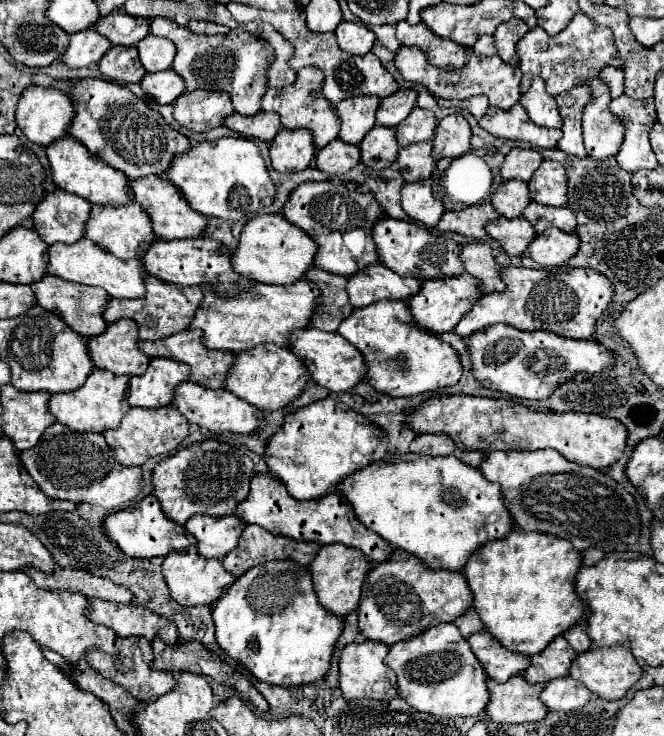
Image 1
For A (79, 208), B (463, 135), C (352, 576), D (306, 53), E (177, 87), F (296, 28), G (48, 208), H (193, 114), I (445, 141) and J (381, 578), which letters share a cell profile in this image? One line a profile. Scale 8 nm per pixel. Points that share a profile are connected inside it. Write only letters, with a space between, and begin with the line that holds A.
A G
B I
C
D F
E
H
J

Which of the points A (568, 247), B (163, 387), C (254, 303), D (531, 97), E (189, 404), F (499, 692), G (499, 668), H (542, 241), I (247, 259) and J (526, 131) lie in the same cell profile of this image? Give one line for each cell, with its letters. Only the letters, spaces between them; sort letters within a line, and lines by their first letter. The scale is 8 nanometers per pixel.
A H
B
C
D
E
F
G
I
J

